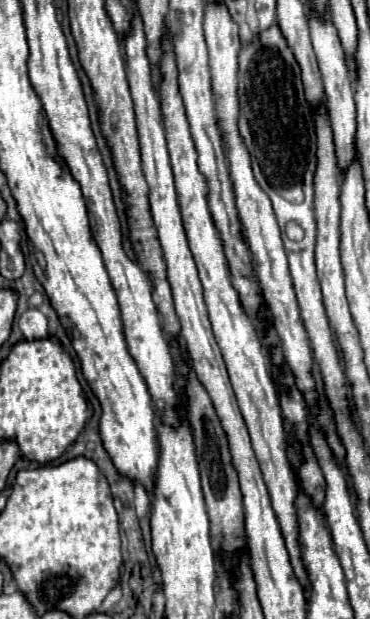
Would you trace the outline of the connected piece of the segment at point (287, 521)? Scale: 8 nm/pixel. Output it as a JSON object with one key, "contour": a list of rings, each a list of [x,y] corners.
{"contour":[[[163,42],[163,82],[161,82],[161,112],[163,112],[163,124],[165,124],[165,134],[167,134],[167,148],[171,156],[171,166],[175,174],[175,186],[177,186],[177,196],[179,196],[179,208],[183,214],[183,224],[187,230],[187,240],[189,248],[193,252],[199,278],[203,284],[203,294],[205,294],[205,304],[209,308],[209,320],[213,324],[213,334],[215,340],[221,348],[221,354],[227,364],[227,372],[241,408],[241,414],[245,418],[247,430],[251,434],[251,444],[255,450],[255,456],[261,464],[261,472],[291,556],[291,564],[295,568],[295,576],[299,578],[301,586],[305,588],[305,596],[309,596],[309,584],[307,584],[307,574],[301,564],[301,548],[299,548],[299,530],[297,530],[297,508],[295,508],[295,496],[297,496],[297,482],[295,482],[295,472],[287,460],[285,454],[285,428],[281,420],[281,406],[279,406],[279,396],[277,390],[273,388],[271,376],[269,376],[269,364],[263,352],[263,346],[257,338],[257,330],[253,326],[253,320],[243,312],[243,306],[239,302],[239,294],[231,286],[229,278],[229,268],[227,260],[223,254],[223,246],[219,240],[219,232],[213,224],[209,206],[207,206],[207,182],[203,174],[197,168],[197,152],[191,140],[187,116],[183,112],[183,102],[179,96],[177,88],[177,64],[175,64],[175,54],[169,42]]]}

